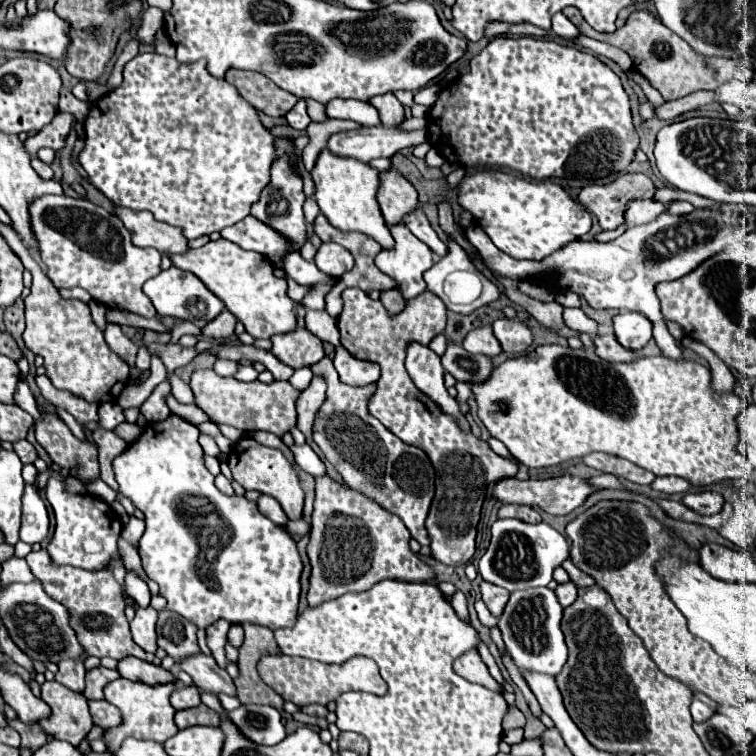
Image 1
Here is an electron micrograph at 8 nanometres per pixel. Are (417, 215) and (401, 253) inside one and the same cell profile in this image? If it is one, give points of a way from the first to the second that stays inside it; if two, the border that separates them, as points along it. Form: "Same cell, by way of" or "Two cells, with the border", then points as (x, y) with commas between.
Two cells, with the border (404, 223), (417, 239), (423, 241), (431, 249), (436, 258)

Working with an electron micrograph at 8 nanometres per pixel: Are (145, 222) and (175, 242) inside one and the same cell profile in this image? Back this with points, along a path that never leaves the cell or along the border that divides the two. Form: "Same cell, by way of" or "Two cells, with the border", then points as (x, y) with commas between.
Same cell, by way of (158, 235)

